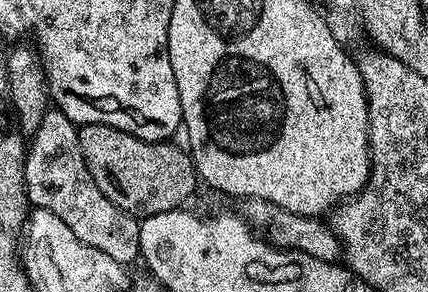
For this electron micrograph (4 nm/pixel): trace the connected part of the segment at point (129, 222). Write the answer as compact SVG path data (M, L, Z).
M51 107L46 110L44 119L40 119L40 127L36 127L36 131L29 134L28 137L26 166L24 167L26 194L33 208L47 209L52 211L52 215L60 215L60 219L64 219L64 223L68 223L68 228L72 230L72 235L76 235L76 239L88 243L88 247L96 247L96 251L104 251L104 255L112 255L112 259L116 259L116 263L129 266L130 261L137 262L140 257L138 252L140 247L139 218L132 217L120 207L116 207L112 203L112 199L108 199L104 195L104 191L100 191L100 187L96 187L82 158L78 130L79 126L70 121L68 115L64 115L61 109Z

